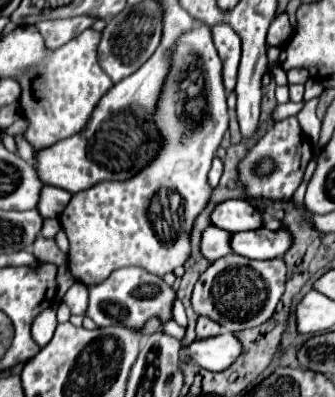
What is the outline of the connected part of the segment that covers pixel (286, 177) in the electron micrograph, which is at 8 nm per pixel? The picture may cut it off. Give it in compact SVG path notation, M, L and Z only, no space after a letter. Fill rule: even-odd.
M288 117L280 123L276 123L256 145L254 149L244 157L244 161L240 163L240 181L246 189L248 197L270 197L270 199L288 199L294 195L294 191L298 189L306 163L310 159L310 141L308 137L302 133L296 117ZM260 157L270 157L274 161L274 169L266 175L256 175L254 173L254 161L260 161Z

